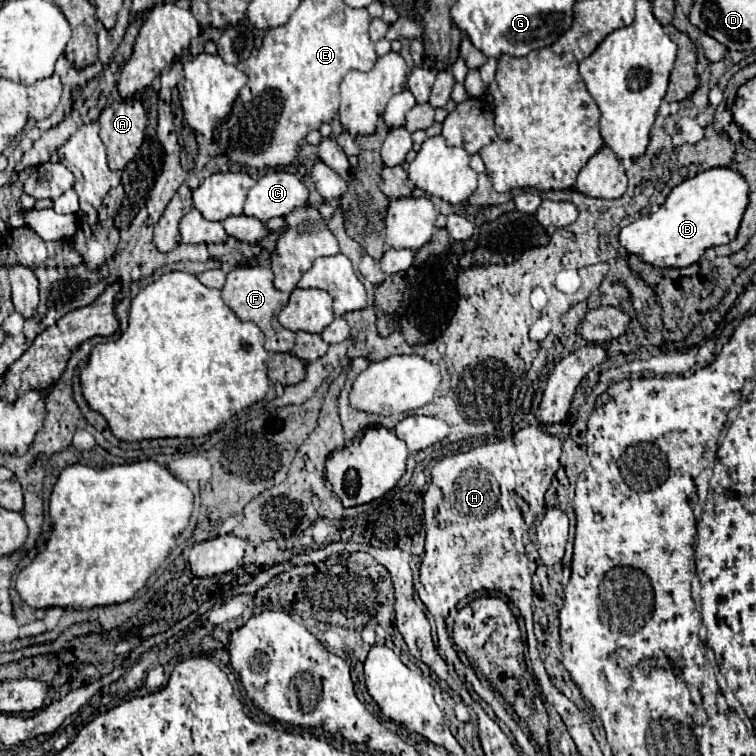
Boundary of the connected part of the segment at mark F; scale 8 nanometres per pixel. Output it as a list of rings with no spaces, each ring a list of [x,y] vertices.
[[[238,266],[226,274],[222,298],[240,320],[250,320],[256,326],[260,326],[260,330],[264,330],[264,334],[266,334],[264,348],[268,352],[290,352],[294,346],[294,332],[282,328],[278,318],[276,318],[276,314],[286,306],[288,294],[274,288],[272,280],[274,280],[274,274],[272,274],[270,266],[266,266],[266,268],[262,268],[262,266]]]

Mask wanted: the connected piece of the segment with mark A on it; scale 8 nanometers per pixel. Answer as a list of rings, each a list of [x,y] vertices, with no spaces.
[[[138,100],[112,102],[100,114],[100,138],[108,150],[110,170],[124,170],[142,146],[146,130],[146,110]]]

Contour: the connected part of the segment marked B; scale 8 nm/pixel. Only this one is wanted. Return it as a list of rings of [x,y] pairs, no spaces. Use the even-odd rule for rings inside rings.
[[[710,168],[672,188],[658,212],[650,212],[622,226],[618,240],[628,254],[638,256],[654,268],[686,268],[698,262],[698,250],[722,246],[736,238],[744,206],[748,206],[748,184],[744,176],[728,168]]]

